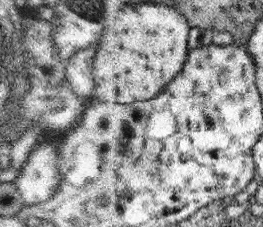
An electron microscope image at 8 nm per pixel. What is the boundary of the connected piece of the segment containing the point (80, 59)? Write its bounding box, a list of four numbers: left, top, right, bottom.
[66,46,95,102]

